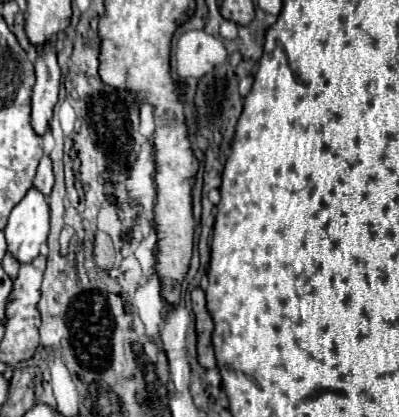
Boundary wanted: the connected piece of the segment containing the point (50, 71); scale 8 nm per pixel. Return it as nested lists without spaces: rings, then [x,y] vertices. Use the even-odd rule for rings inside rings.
[[[53,47],[37,49],[35,75],[37,75],[37,83],[33,87],[31,125],[37,135],[45,135],[49,121],[53,117],[53,107],[59,97],[59,79],[61,79],[61,71]]]

